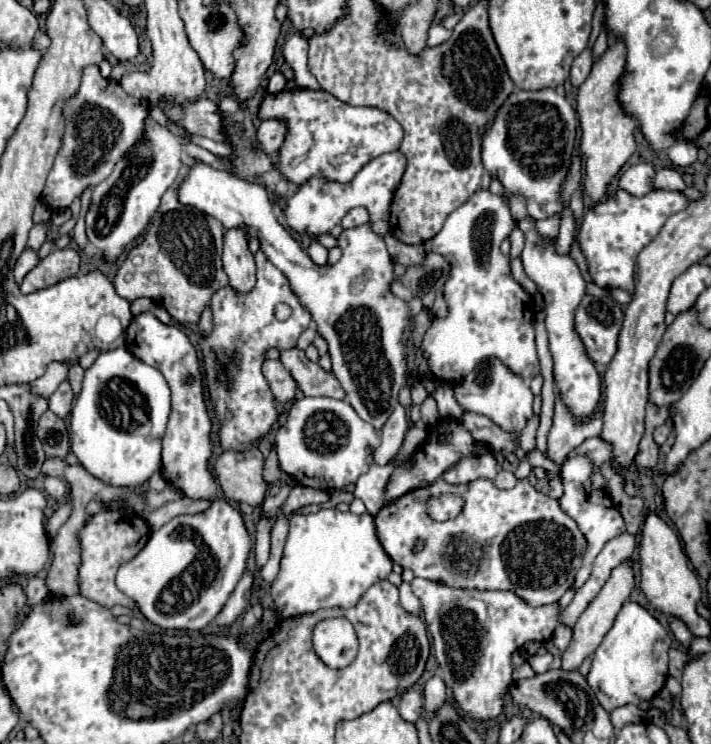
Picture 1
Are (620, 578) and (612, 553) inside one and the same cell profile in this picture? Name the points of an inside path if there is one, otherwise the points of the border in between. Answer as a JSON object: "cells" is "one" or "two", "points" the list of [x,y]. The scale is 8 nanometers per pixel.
{"cells":"two","points":[[590,604],[597,597],[600,589],[603,589],[608,577],[611,576],[611,572],[617,566],[623,564],[624,561],[631,560]]}

